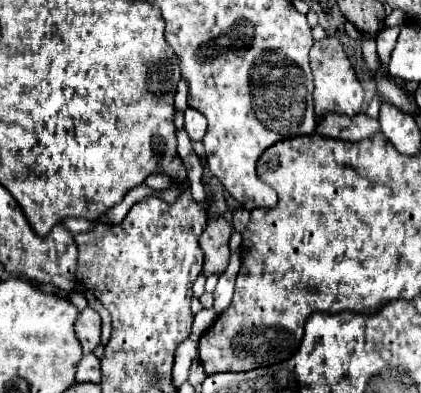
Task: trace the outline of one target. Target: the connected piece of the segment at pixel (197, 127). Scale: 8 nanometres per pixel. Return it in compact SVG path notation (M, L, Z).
M187 108L185 112L185 132L193 142L201 142L207 130L207 120L201 112L195 112L193 108Z

